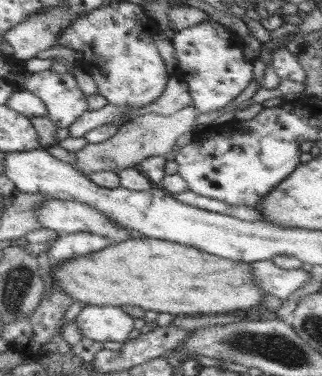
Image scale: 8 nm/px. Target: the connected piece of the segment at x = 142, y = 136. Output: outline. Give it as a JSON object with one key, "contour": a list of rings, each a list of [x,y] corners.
{"contour":[[[193,103],[170,115],[161,115],[154,112],[142,113],[136,118],[126,121],[124,125],[120,125],[118,132],[104,140],[104,142],[98,144],[87,143],[81,150],[75,152],[76,162],[72,165],[85,175],[89,175],[92,171],[117,173],[128,167],[138,168],[144,158],[152,155],[164,156],[164,154],[168,154],[169,151],[172,151],[172,146],[174,146],[179,136],[186,134],[186,132],[194,132],[197,128],[195,124],[198,114],[198,109],[194,107]]]}

